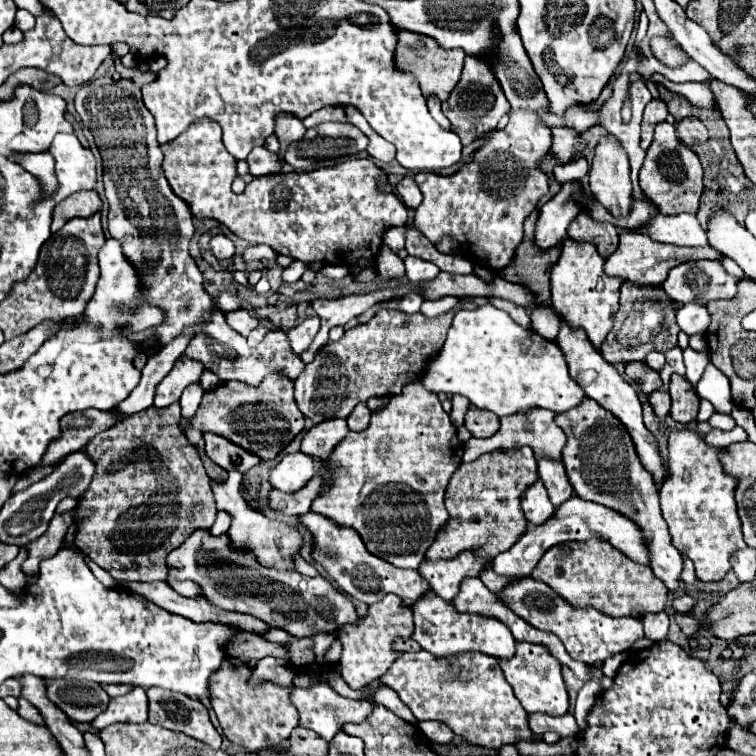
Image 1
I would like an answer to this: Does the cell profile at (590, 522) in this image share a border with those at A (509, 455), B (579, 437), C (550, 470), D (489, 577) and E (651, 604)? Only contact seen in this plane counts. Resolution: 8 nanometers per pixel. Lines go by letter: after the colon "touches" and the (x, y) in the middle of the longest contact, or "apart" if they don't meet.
A: touches (512, 545)
B: touches (624, 516)
C: touches (564, 501)
D: touches (504, 575)
E: touches (588, 539)

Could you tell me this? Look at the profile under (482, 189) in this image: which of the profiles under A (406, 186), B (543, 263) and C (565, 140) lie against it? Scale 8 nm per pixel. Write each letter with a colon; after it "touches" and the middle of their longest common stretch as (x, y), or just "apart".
A: touches (419, 189)
B: touches (520, 243)
C: touches (551, 138)

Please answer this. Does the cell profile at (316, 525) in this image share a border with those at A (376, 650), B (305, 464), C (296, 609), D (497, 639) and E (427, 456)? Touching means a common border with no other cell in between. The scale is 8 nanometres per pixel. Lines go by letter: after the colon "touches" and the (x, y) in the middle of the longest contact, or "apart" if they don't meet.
A: touches (387, 594)
B: apart
C: touches (346, 594)
D: touches (421, 596)
E: touches (362, 541)

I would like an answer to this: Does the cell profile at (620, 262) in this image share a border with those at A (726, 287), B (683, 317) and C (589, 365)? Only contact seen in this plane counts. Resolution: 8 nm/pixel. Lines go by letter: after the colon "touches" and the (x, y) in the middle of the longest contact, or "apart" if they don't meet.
A: touches (688, 261)
B: apart
C: apart

